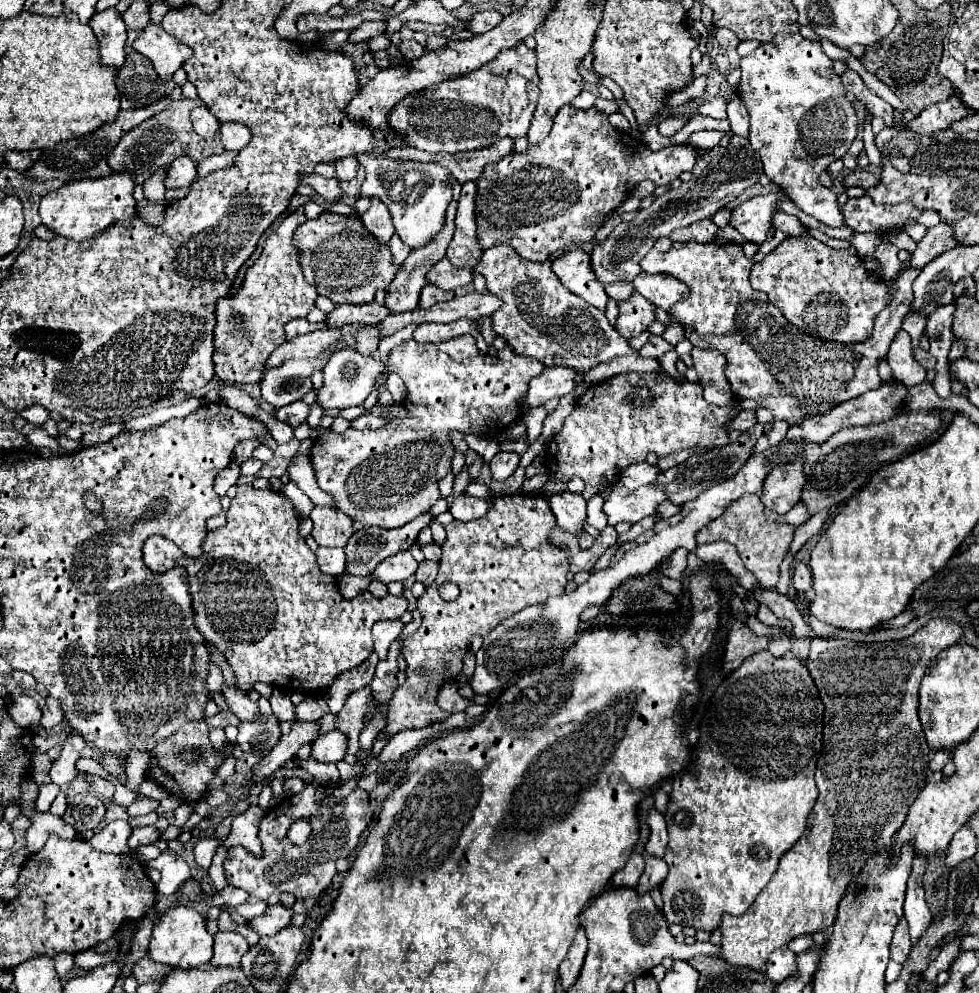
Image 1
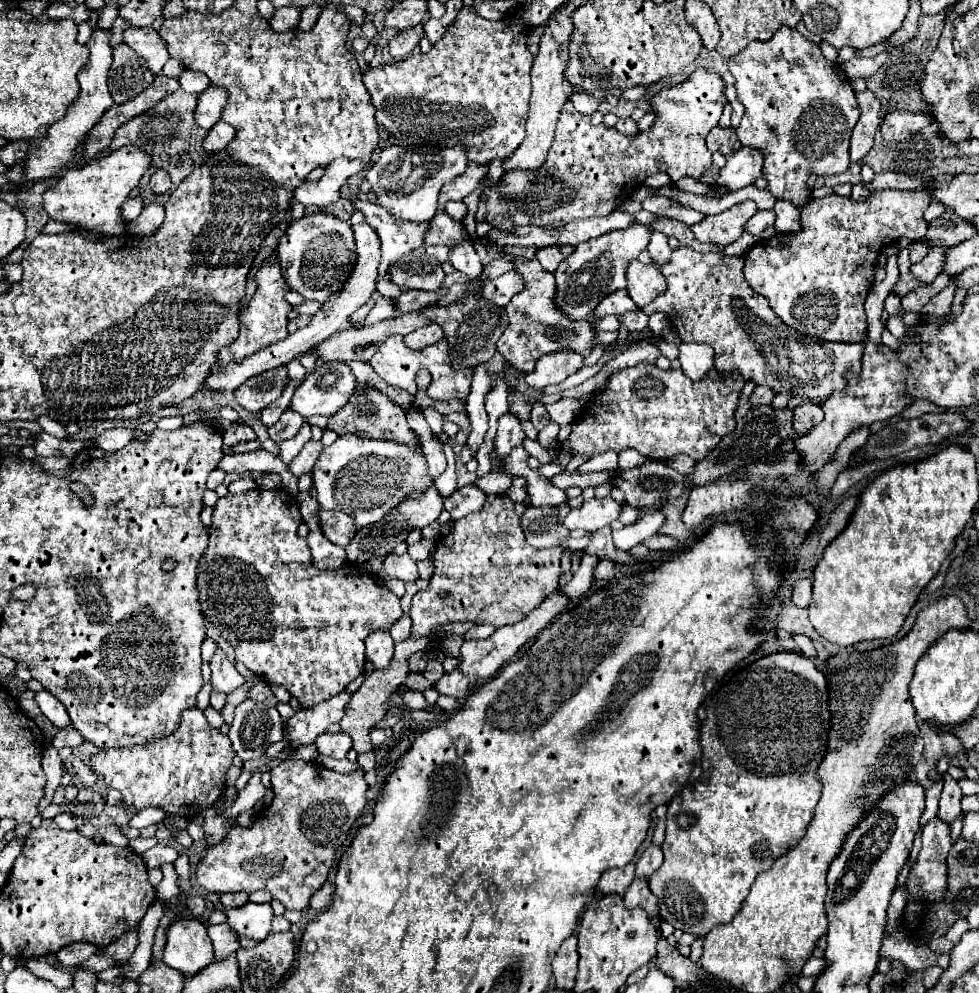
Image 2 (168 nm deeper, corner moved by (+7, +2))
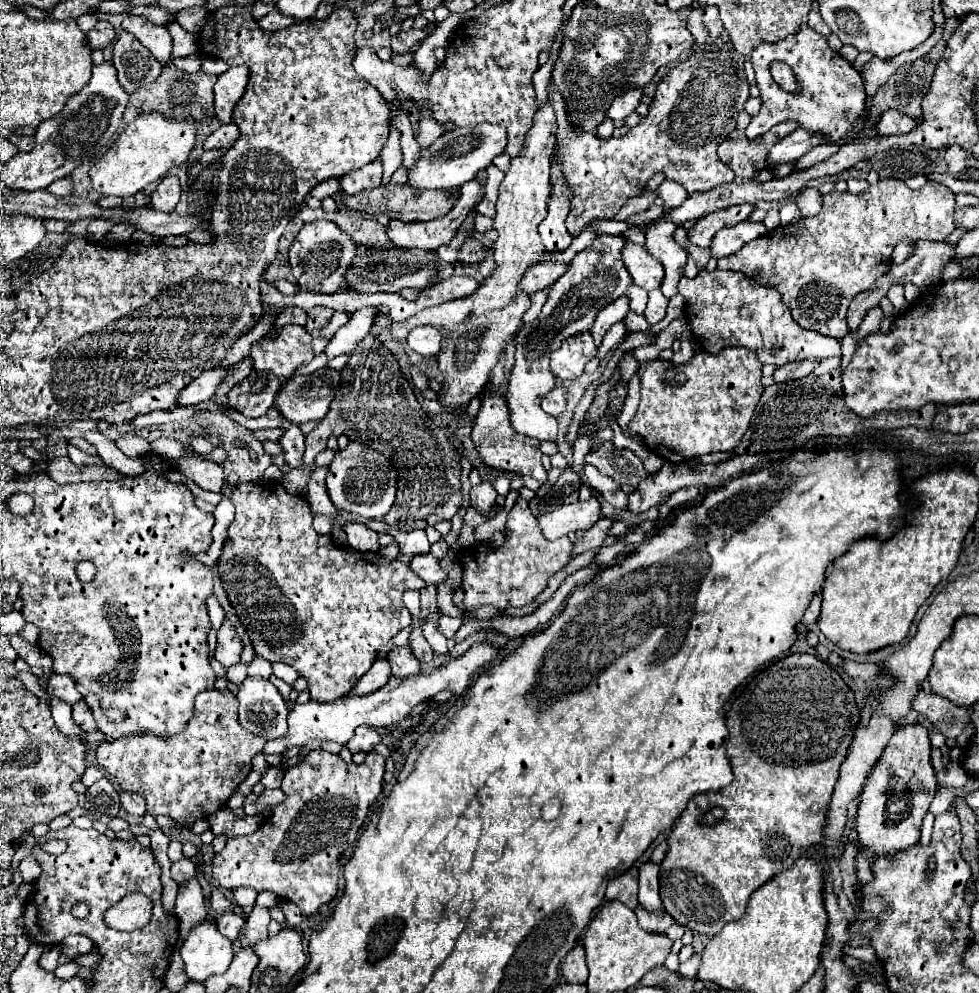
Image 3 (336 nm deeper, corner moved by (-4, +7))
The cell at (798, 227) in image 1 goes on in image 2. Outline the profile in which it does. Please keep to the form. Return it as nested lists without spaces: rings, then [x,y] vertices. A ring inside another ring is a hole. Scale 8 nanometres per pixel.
[[[756,211],[756,215],[748,221],[748,225],[746,225],[744,229],[746,229],[746,233],[750,233],[750,235],[760,235],[766,227],[774,225],[774,221],[776,221],[774,211]]]

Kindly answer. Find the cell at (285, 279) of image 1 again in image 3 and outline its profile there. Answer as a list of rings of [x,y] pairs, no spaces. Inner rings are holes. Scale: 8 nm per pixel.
[[[287,324],[277,330],[275,336],[261,338],[253,344],[251,354],[255,370],[269,370],[279,380],[289,378],[297,366],[313,358],[311,334],[303,326]]]

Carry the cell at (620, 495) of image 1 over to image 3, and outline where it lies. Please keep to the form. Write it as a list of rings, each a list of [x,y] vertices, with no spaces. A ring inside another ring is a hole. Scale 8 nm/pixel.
[[[591,498],[587,502],[559,506],[551,514],[539,516],[539,526],[541,526],[543,536],[547,540],[555,540],[555,538],[565,536],[567,532],[587,530],[589,526],[593,526],[601,518],[605,518],[605,514],[601,512],[599,500]]]

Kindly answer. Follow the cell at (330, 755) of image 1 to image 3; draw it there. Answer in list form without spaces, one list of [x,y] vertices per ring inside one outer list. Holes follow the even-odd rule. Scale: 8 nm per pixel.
[[[359,726],[355,730],[355,736],[347,742],[347,748],[355,754],[355,752],[369,752],[375,744],[379,744],[381,738],[379,734],[373,730],[373,728],[367,728],[367,726]]]

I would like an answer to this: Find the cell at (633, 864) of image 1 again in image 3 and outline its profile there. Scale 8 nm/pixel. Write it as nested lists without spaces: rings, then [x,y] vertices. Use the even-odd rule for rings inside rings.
[[[633,866],[625,874],[613,878],[607,886],[607,898],[609,900],[621,900],[627,908],[635,910],[637,906],[637,880],[639,880],[639,868]]]

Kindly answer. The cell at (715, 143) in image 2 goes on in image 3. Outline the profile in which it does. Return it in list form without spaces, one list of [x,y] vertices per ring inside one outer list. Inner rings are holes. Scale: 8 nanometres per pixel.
[[[785,122],[755,140],[749,140],[741,130],[733,130],[719,144],[717,154],[737,176],[751,178],[757,170],[763,170],[763,156],[767,154],[767,148],[771,148],[775,140],[781,140],[781,136],[791,134],[795,128],[799,128],[795,122]]]

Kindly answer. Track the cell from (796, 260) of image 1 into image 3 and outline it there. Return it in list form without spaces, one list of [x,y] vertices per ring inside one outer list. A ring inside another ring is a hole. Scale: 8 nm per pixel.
[[[883,178],[879,180],[877,184],[869,186],[863,194],[851,194],[851,192],[831,192],[831,194],[825,194],[823,196],[823,208],[817,216],[813,218],[801,218],[799,222],[795,224],[787,224],[787,226],[779,226],[775,228],[773,232],[767,232],[765,236],[759,236],[751,242],[747,242],[739,252],[735,252],[733,256],[725,256],[725,258],[719,258],[719,268],[723,270],[739,270],[739,272],[745,272],[745,276],[751,276],[755,278],[759,284],[763,286],[769,286],[769,288],[775,288],[779,294],[781,294],[781,300],[783,304],[791,310],[791,316],[795,318],[797,324],[801,324],[803,328],[807,330],[813,330],[813,332],[819,332],[819,334],[825,334],[825,336],[831,336],[831,338],[843,338],[849,334],[849,326],[847,326],[847,308],[849,308],[849,302],[863,290],[867,290],[879,276],[883,276],[889,268],[891,268],[891,252],[893,248],[897,246],[897,242],[905,240],[905,238],[911,238],[911,240],[931,240],[931,242],[945,242],[947,236],[955,230],[955,224],[953,224],[953,208],[955,208],[955,194],[945,188],[943,184],[937,184],[937,182],[927,182],[923,188],[919,190],[911,190],[905,186],[903,180],[897,180],[897,178]]]

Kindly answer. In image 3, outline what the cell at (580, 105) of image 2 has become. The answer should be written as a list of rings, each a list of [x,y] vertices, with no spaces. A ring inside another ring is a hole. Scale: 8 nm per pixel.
[[[629,90],[629,92],[617,96],[613,100],[611,108],[607,110],[607,118],[611,118],[611,120],[623,120],[627,114],[631,114],[637,108],[637,104],[641,100],[641,94],[643,94],[641,90]]]

